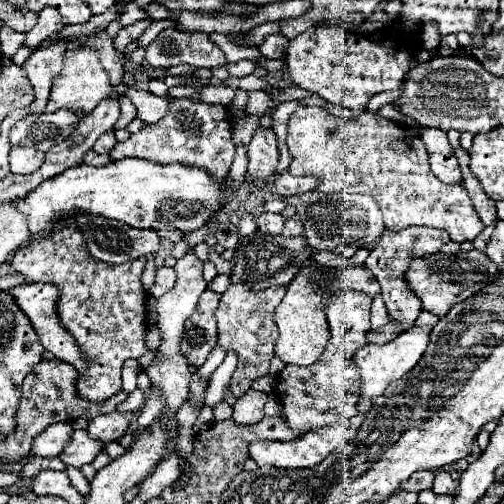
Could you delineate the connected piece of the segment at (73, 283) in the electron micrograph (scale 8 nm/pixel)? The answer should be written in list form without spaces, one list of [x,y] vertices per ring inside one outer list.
[[[75,224],[59,226],[57,230],[43,234],[39,238],[31,238],[31,242],[23,248],[19,248],[13,258],[9,260],[9,274],[21,274],[25,282],[47,282],[59,288],[59,302],[57,302],[57,314],[59,322],[63,322],[63,328],[75,336],[75,342],[79,342],[79,348],[87,354],[87,374],[79,374],[77,378],[77,392],[83,400],[89,402],[103,402],[115,396],[121,390],[121,366],[129,358],[139,358],[147,352],[145,348],[145,334],[147,334],[147,292],[141,282],[141,274],[145,270],[147,260],[133,260],[119,266],[109,266],[105,262],[95,260],[87,244],[77,230]]]

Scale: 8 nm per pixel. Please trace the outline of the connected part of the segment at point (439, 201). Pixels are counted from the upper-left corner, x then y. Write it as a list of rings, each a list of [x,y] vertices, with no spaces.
[[[299,106],[287,124],[287,146],[291,152],[289,172],[293,176],[311,174],[321,178],[321,184],[317,186],[319,192],[359,192],[373,196],[383,210],[387,230],[399,232],[407,226],[443,228],[449,232],[453,242],[461,244],[465,240],[475,240],[485,228],[473,208],[467,190],[455,188],[455,184],[443,184],[435,178],[435,174],[431,174],[427,150],[421,138],[413,130],[397,126],[371,112],[365,112],[353,120],[343,120],[323,108]]]

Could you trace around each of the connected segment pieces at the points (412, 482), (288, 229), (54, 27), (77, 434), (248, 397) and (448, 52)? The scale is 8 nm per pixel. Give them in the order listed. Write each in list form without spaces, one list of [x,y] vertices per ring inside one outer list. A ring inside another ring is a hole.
[[[419,472],[419,474],[413,474],[407,482],[403,482],[401,490],[413,490],[413,492],[421,492],[421,490],[429,490],[433,486],[433,478],[435,474],[433,472]]]
[[[297,216],[285,220],[285,228],[283,228],[281,234],[283,236],[301,236],[303,234],[303,222]]]
[[[49,6],[49,8],[43,8],[41,12],[43,12],[43,14],[39,16],[37,26],[35,26],[31,32],[27,32],[27,42],[25,42],[25,46],[29,46],[29,48],[37,48],[43,40],[51,38],[55,32],[59,32],[59,30],[65,26],[61,14],[59,14],[55,8]]]
[[[75,430],[69,444],[59,454],[59,460],[65,466],[81,468],[83,464],[91,464],[99,452],[101,452],[101,444],[97,440],[91,440],[85,430]]]
[[[249,390],[247,394],[239,396],[235,406],[233,406],[233,422],[237,424],[255,424],[259,422],[265,414],[263,414],[263,406],[265,406],[267,394],[265,392],[257,392],[257,390]]]
[[[449,34],[449,36],[445,36],[443,40],[441,40],[441,44],[439,44],[439,54],[441,56],[453,56],[455,54],[455,50],[459,50],[461,46],[459,46],[459,42],[457,42],[457,36],[455,34]]]

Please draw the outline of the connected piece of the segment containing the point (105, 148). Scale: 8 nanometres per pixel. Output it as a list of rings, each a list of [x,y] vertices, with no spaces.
[[[109,130],[107,134],[101,134],[99,136],[99,140],[95,142],[95,146],[93,146],[93,150],[97,152],[97,154],[109,154],[111,150],[113,150],[113,146],[117,144],[117,140],[115,140],[115,134]]]

